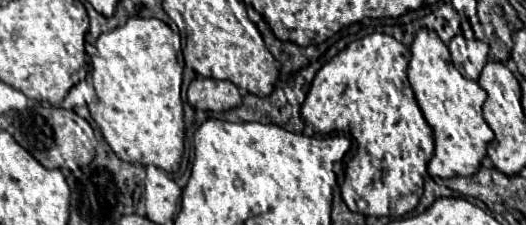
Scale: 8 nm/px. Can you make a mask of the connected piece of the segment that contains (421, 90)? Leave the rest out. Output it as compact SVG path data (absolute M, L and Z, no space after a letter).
M421 29L415 37L411 45L407 77L423 111L423 117L431 125L435 135L435 153L427 165L429 175L449 179L471 177L473 173L477 173L477 169L481 169L481 161L487 155L487 143L495 137L481 113L487 93L479 87L477 81L465 79L455 69L447 45L431 29Z

